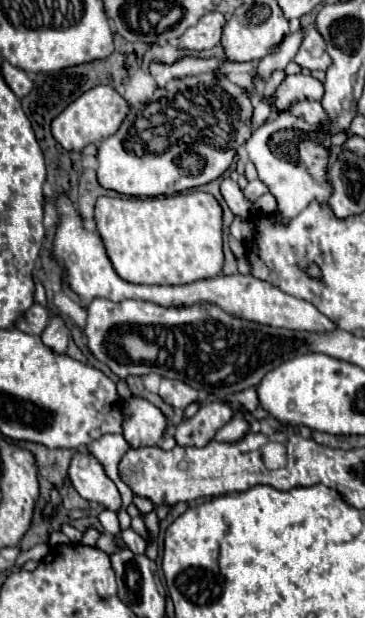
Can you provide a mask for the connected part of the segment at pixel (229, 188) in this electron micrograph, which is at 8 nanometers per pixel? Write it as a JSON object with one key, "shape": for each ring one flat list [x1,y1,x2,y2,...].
{"shape":[[229,177,223,179,223,183,221,183,221,195,223,195,223,199,225,199,227,205,229,205,229,209,231,209,235,215,243,215,247,203,245,203,245,199,243,199,243,193,241,193,239,185,237,185,233,179,229,179]]}

